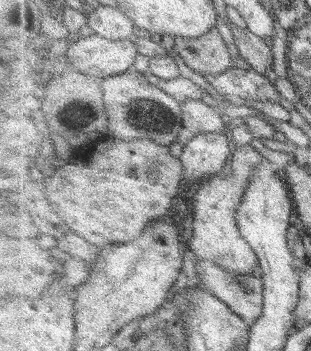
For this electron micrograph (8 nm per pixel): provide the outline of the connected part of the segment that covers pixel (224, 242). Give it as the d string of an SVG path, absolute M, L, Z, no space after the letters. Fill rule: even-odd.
M251 144L240 146L232 156L232 166L223 174L206 179L194 195L194 215L192 239L188 247L198 257L213 260L228 271L240 275L254 275L260 266L260 258L248 243L237 220L237 207L241 202L247 185L251 182L256 168L264 157Z

